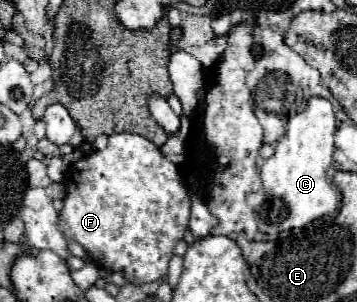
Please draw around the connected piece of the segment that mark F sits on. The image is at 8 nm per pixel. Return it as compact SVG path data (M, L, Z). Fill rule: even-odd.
M133 133L111 135L109 145L103 151L83 155L71 165L65 189L67 197L59 215L59 229L69 241L83 245L93 257L95 265L109 271L123 271L127 281L135 285L151 283L167 275L173 249L189 229L191 195L177 165L173 165L167 157L161 157L161 151L149 139Z

